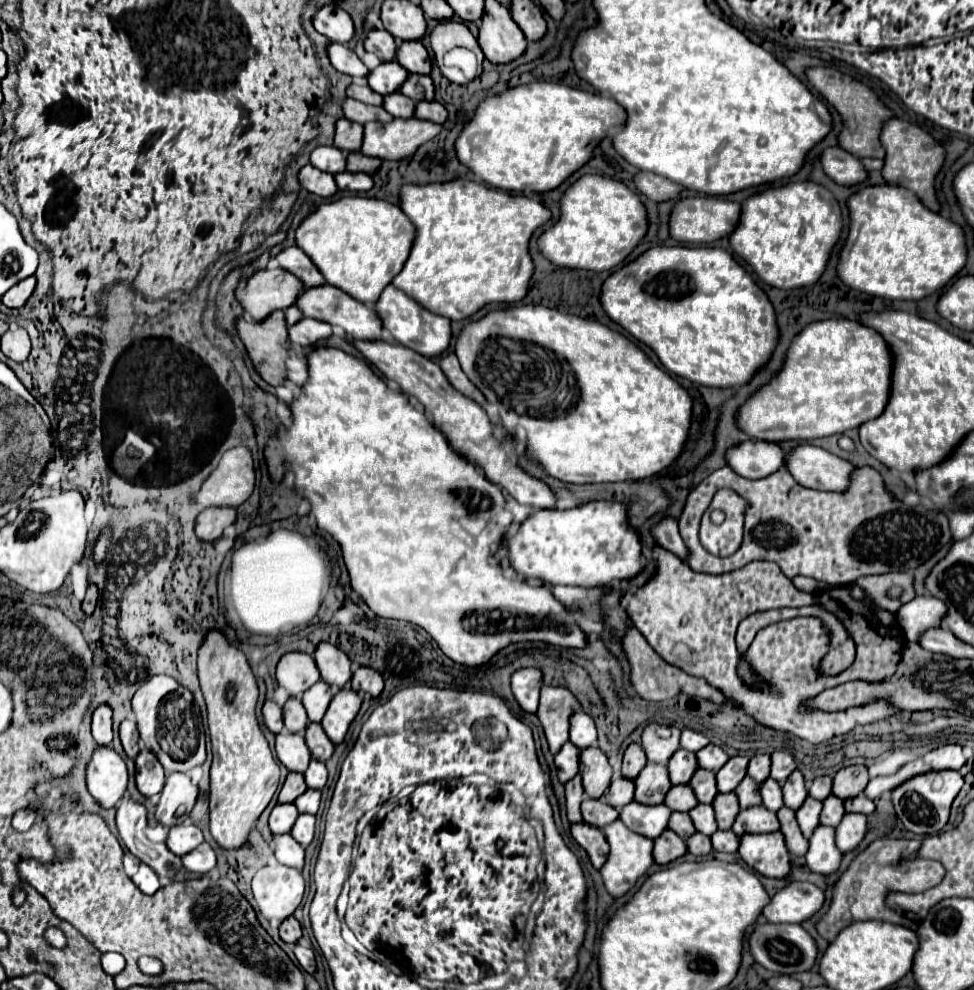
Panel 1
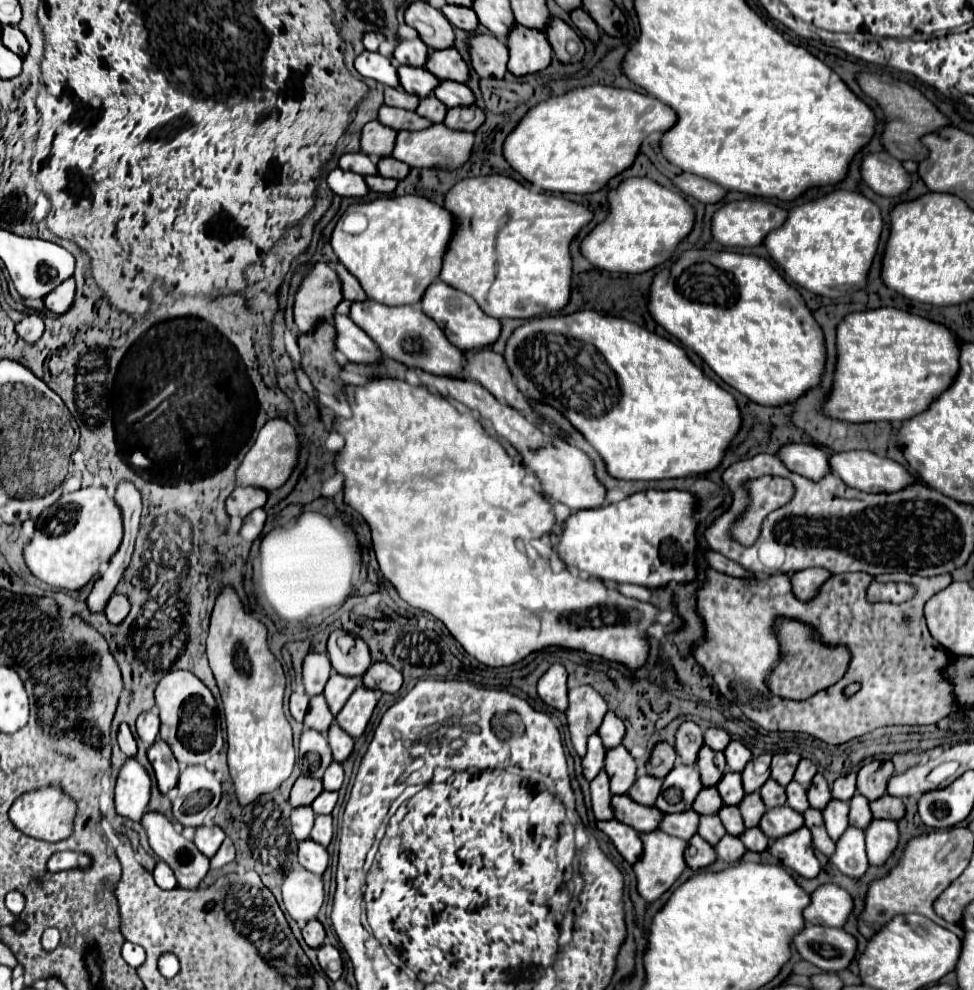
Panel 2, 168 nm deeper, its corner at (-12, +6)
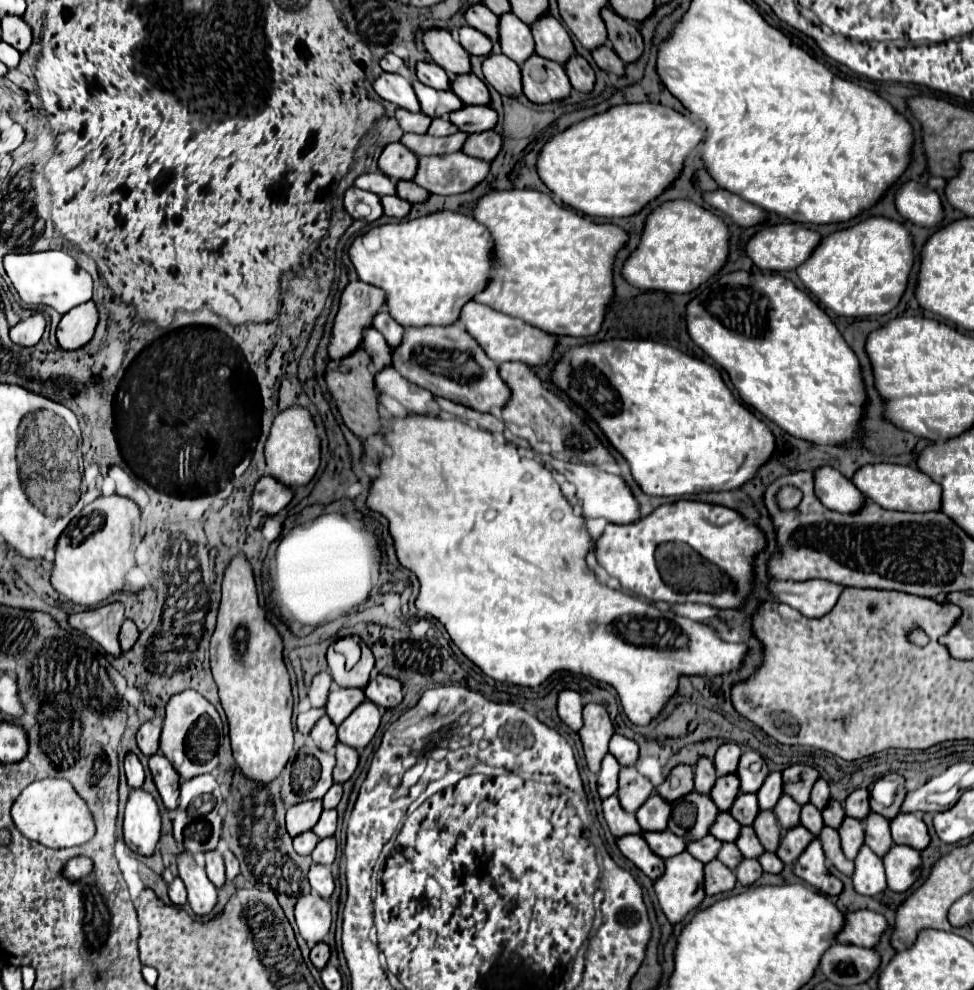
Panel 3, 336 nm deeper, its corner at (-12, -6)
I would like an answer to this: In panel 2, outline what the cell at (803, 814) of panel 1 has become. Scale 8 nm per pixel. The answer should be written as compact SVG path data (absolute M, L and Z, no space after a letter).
M829 800L823 808L823 822L827 828L827 834L837 840L843 834L843 828L847 828L847 802L841 800Z

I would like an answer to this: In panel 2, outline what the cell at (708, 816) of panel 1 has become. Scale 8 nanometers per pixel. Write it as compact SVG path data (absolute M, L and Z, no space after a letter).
M727 804L721 806L719 818L721 818L727 834L731 834L731 836L739 836L739 832L743 832L743 828L745 828L743 826L743 818L741 818L737 806L727 806Z

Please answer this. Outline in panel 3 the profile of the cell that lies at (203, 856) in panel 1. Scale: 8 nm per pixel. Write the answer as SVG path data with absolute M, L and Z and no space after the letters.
M229 850L223 854L223 858L225 858L225 868L227 868L227 880L233 880L233 878L240 873L239 860L237 860L235 854L229 852Z

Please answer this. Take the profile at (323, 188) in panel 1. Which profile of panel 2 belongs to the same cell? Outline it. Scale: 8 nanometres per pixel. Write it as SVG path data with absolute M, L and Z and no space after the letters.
M335 168L327 174L327 184L335 194L347 196L347 198L365 196L367 190L369 190L363 176L359 176L355 172L345 172L341 168Z

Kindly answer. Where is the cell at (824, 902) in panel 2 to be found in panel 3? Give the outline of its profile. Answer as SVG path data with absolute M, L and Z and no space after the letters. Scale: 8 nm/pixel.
M857 910L849 912L845 932L839 932L839 944L855 944L863 948L875 948L883 936L883 932L889 928L889 922L885 916L869 910Z

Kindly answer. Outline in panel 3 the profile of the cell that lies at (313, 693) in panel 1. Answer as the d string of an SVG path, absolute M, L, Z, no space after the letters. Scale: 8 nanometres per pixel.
M333 688L325 706L327 716L335 726L339 726L363 700L365 694L361 688Z

